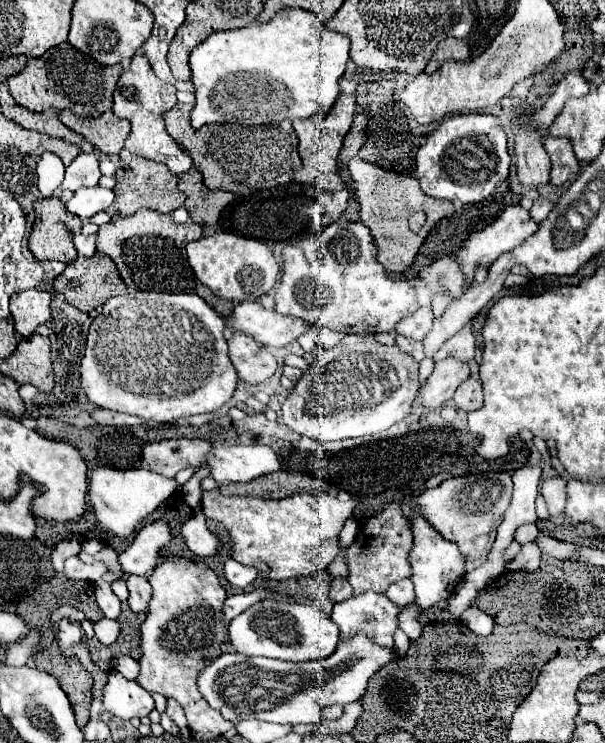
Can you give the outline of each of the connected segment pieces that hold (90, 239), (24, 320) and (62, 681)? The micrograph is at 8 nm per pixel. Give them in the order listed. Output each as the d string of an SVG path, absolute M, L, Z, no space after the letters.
M75 235L73 237L73 243L75 243L75 249L79 251L79 255L85 255L85 257L91 257L95 253L95 239L97 235Z
M27 289L15 293L11 297L11 319L15 331L23 337L35 333L35 329L49 319L49 301L51 295L47 291Z
M57 643L49 645L41 653L35 655L35 667L43 669L45 673L53 675L61 689L67 693L71 707L77 717L77 725L85 727L89 721L89 707L91 707L91 675L81 667L77 657L63 657L63 651Z

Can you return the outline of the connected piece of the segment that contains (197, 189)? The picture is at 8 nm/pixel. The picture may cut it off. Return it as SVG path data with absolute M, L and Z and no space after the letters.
M195 167L179 175L179 189L187 195L185 209L199 225L217 225L221 211L236 199L234 193L207 189L201 181L201 173Z

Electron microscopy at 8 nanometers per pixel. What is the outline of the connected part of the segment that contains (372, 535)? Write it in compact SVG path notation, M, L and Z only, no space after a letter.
M391 503L385 505L375 517L371 517L359 531L355 543L347 549L347 563L349 563L349 583L355 589L355 595L365 591L385 593L385 589L411 575L409 567L409 551L413 547L413 533L409 523L401 515L401 505Z

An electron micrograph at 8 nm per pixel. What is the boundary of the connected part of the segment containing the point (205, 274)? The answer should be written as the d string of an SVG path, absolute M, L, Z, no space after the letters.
M215 233L187 243L185 249L195 277L221 299L233 303L243 303L249 299L255 301L269 293L277 283L279 265L263 239L249 239L235 233Z

